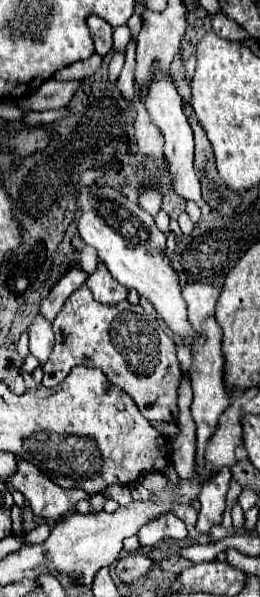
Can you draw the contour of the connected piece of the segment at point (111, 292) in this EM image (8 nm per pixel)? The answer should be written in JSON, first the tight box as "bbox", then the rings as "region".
{"bbox":[86,263,128,305],"region":[[[98,263],[98,269],[86,279],[86,285],[98,303],[116,305],[128,297],[128,289],[108,273],[104,263]]]}

